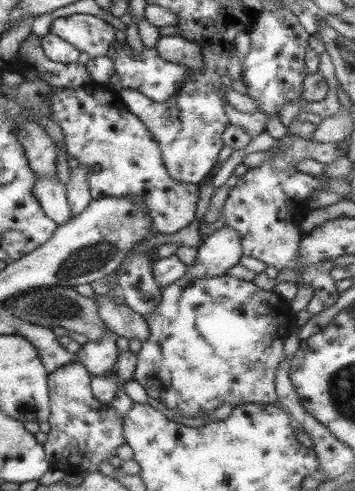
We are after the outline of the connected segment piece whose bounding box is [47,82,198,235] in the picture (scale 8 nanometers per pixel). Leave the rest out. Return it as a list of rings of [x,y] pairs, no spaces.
[[[95,82],[73,89],[51,88],[51,93],[47,95],[47,106],[48,118],[62,130],[67,156],[75,159],[81,168],[87,170],[90,195],[93,199],[106,196],[138,196],[146,205],[146,215],[153,220],[152,230],[155,234],[173,234],[194,221],[198,185],[177,182],[167,176],[167,171],[161,163],[158,142],[136,116],[125,110],[117,93]]]

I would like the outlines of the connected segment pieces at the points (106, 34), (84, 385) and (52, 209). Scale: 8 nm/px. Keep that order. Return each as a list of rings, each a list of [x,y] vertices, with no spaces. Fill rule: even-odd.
[[[75,13],[51,22],[50,33],[65,40],[89,58],[106,55],[115,39],[115,28],[93,15]]]
[[[75,360],[56,368],[48,374],[47,388],[50,408],[48,424],[50,429],[42,447],[49,468],[52,470],[61,470],[64,473],[78,473],[80,475],[97,471],[98,464],[103,461],[108,462],[107,457],[115,455],[115,449],[124,443],[122,419],[118,417],[110,404],[99,402],[92,395],[90,389],[91,377],[87,369]]]
[[[37,177],[32,185],[32,192],[43,209],[45,216],[60,225],[70,219],[70,206],[66,201],[65,187],[57,179]]]

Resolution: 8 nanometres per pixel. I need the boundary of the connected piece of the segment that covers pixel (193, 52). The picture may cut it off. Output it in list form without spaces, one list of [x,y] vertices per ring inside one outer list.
[[[160,36],[157,39],[155,50],[161,60],[181,64],[191,71],[201,71],[203,60],[201,60],[199,48],[179,36]]]

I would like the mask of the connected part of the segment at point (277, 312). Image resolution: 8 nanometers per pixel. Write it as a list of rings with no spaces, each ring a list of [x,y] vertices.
[[[227,274],[221,276],[211,276],[207,278],[196,278],[187,280],[184,277],[168,284],[160,292],[159,302],[155,306],[153,314],[143,315],[143,320],[148,328],[148,337],[141,343],[139,351],[136,353],[136,365],[132,379],[140,384],[140,389],[147,393],[147,396],[155,398],[163,406],[171,410],[179,409],[179,413],[184,417],[193,418],[195,422],[200,419],[199,412],[213,411],[221,404],[231,404],[233,408],[245,403],[273,404],[277,395],[274,389],[275,371],[282,359],[283,342],[292,331],[294,314],[289,312],[289,304],[277,296],[272,290],[263,291],[252,282],[245,282],[238,278],[233,278]]]

